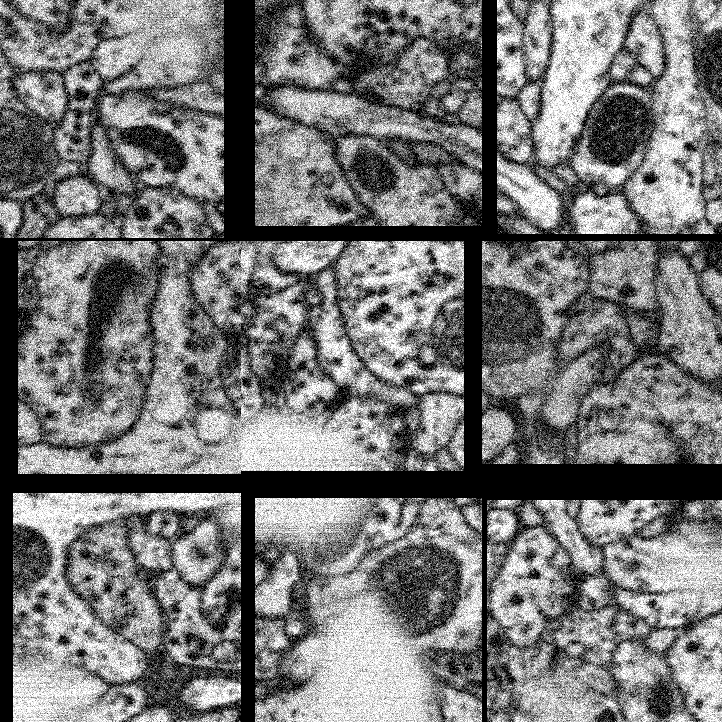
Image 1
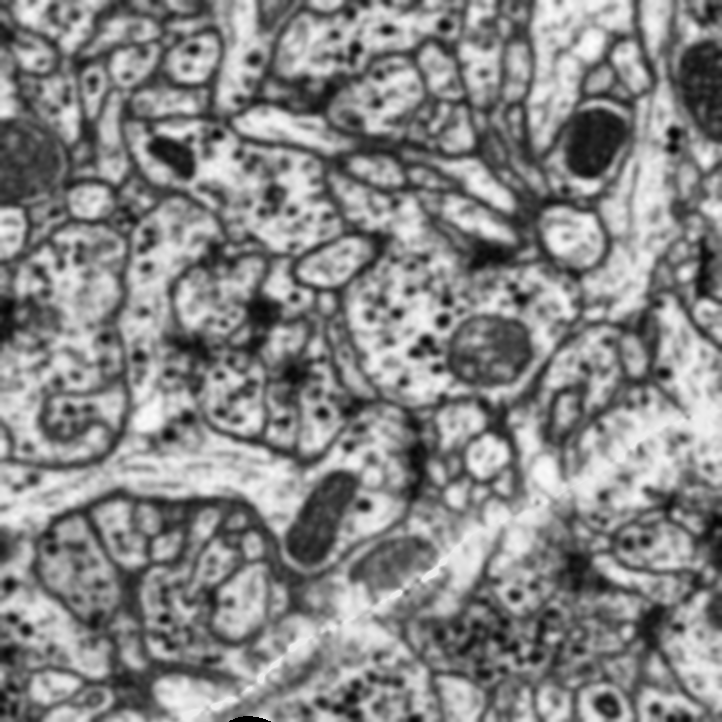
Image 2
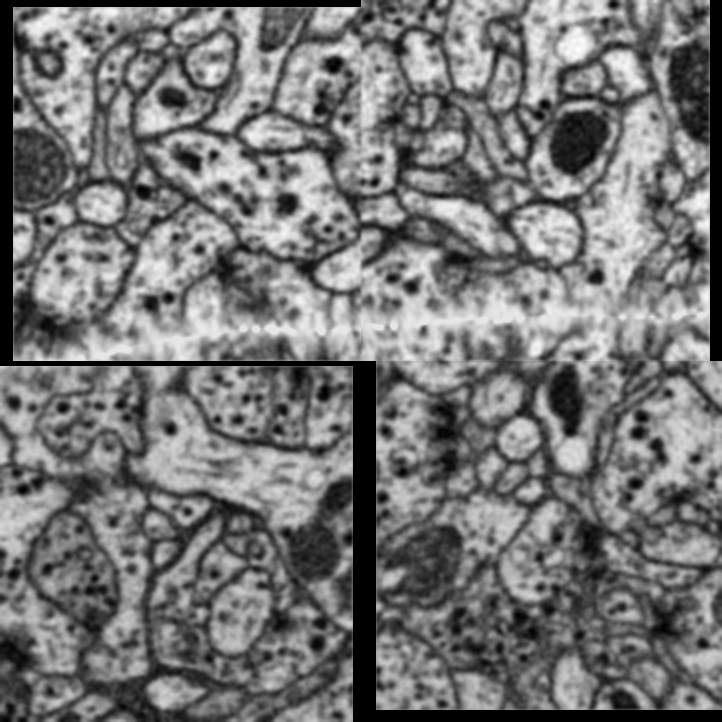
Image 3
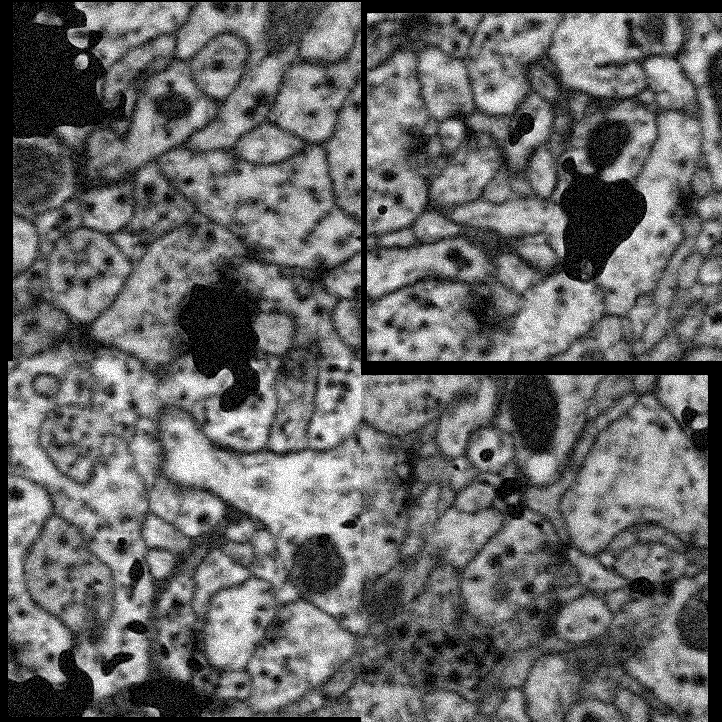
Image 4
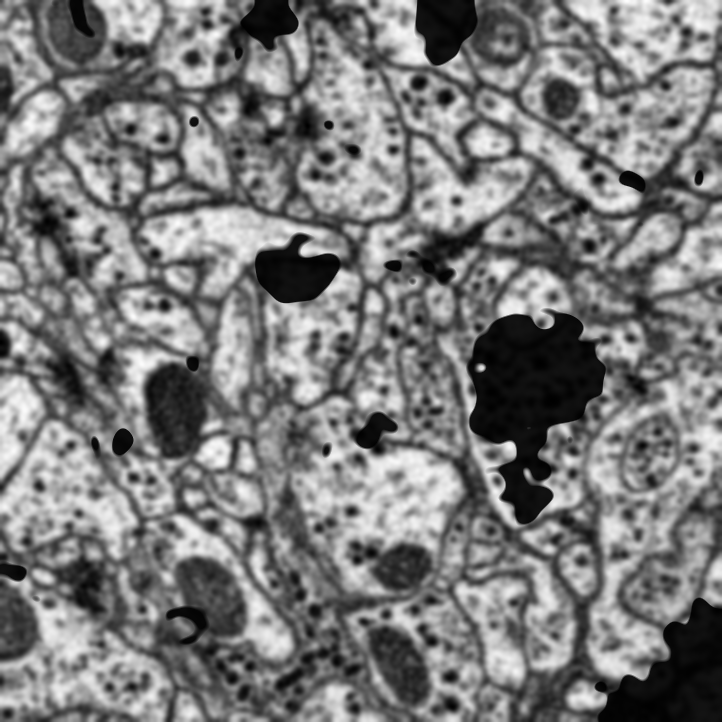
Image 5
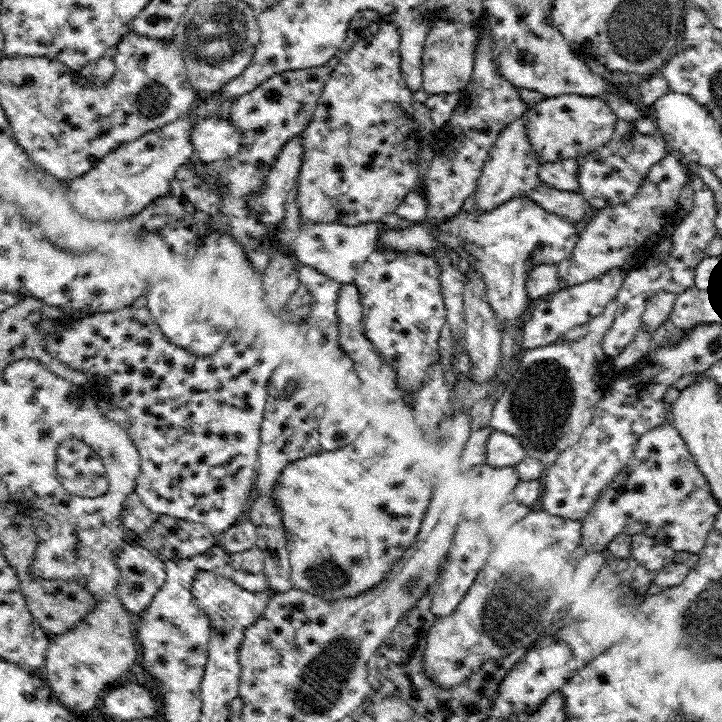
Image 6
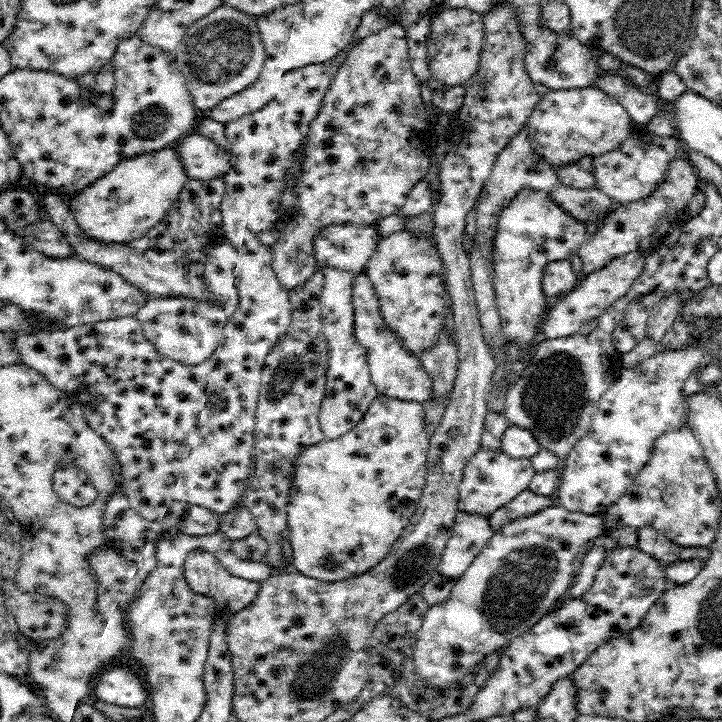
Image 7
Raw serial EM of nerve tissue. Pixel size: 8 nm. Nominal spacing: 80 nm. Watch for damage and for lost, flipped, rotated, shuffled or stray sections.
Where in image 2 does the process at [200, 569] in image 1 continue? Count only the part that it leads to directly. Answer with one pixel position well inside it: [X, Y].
[164, 549]

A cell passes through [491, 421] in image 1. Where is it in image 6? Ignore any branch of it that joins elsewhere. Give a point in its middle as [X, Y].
[505, 451]

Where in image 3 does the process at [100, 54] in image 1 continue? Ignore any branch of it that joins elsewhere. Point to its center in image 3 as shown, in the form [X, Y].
[140, 72]

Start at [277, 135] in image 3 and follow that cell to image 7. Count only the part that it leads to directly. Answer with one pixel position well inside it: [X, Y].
[203, 160]

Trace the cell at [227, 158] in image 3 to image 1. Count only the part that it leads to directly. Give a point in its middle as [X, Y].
[210, 158]

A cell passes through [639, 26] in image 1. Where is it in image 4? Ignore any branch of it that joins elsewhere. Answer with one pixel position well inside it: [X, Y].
[672, 90]

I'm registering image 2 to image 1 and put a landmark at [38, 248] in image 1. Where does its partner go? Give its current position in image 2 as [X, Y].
[14, 260]

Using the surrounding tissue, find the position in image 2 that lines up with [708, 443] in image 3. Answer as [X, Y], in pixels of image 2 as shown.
[692, 451]

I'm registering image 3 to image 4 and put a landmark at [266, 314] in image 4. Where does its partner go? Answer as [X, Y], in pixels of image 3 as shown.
[263, 310]

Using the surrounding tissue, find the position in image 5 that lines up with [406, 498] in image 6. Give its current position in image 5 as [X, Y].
[321, 494]

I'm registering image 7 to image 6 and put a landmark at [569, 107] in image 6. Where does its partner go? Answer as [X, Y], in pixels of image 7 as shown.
[579, 99]

